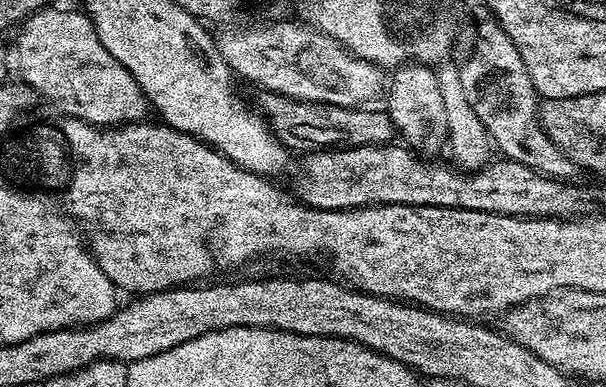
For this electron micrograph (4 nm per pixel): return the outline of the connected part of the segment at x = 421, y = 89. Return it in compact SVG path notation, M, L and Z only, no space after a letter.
M408 63L397 67L391 75L386 99L386 112L391 116L401 139L415 152L426 158L434 158L448 139L448 121L437 71L420 63Z

